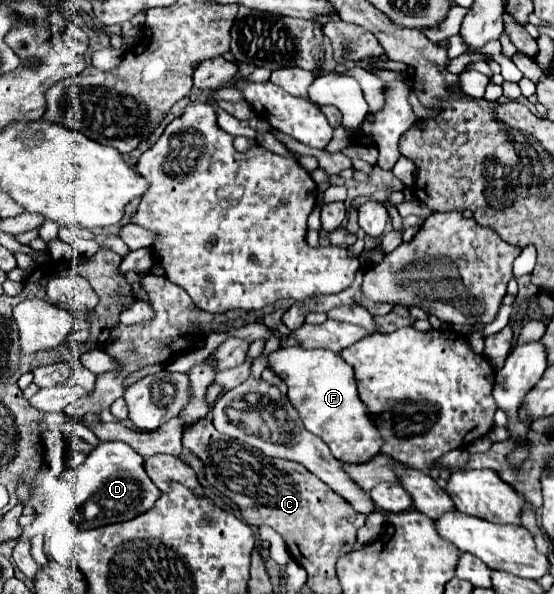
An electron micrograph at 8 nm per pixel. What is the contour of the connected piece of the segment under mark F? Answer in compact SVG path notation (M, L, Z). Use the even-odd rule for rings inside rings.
M279 348L269 356L269 366L287 382L293 406L299 410L305 428L319 436L331 454L347 464L363 464L377 456L383 438L371 418L371 412L361 402L353 368L331 350L307 348Z

